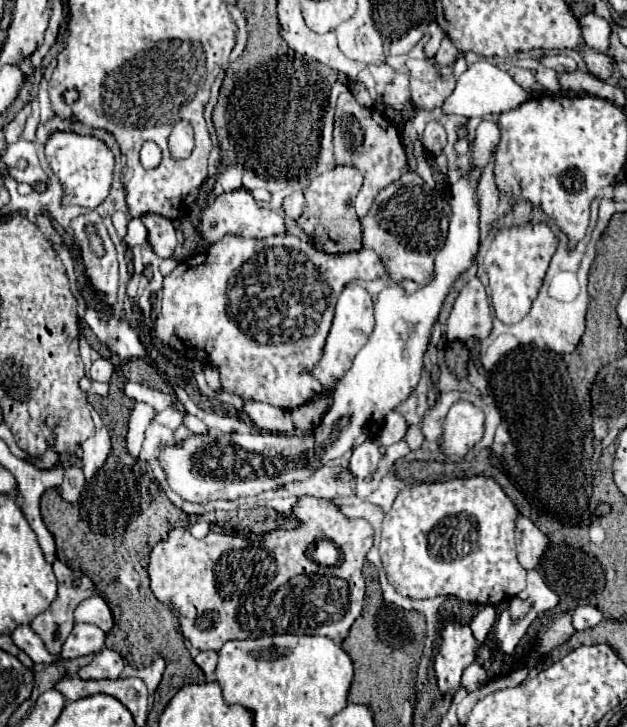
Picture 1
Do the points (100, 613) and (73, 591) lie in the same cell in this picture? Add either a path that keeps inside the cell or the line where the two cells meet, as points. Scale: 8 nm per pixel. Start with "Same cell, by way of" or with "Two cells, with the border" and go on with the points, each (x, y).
Two cells, with the border (76, 623), (74, 612), (79, 603), (96, 594)

